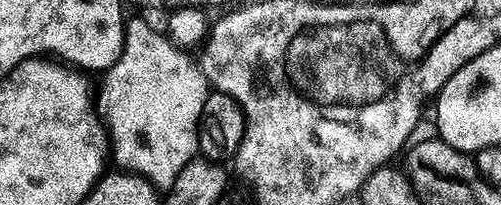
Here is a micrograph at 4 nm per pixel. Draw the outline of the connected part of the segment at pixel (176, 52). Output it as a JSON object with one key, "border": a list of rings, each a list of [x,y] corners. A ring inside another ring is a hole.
{"border":[[[133,19],[124,24],[124,43],[121,55],[113,66],[104,72],[101,92],[95,95],[95,110],[103,117],[111,140],[111,159],[126,173],[139,175],[158,189],[168,189],[175,177],[198,154],[197,122],[203,113],[203,105],[211,93],[198,64],[188,59],[186,52],[169,39],[167,34],[156,31],[145,19]]]}

